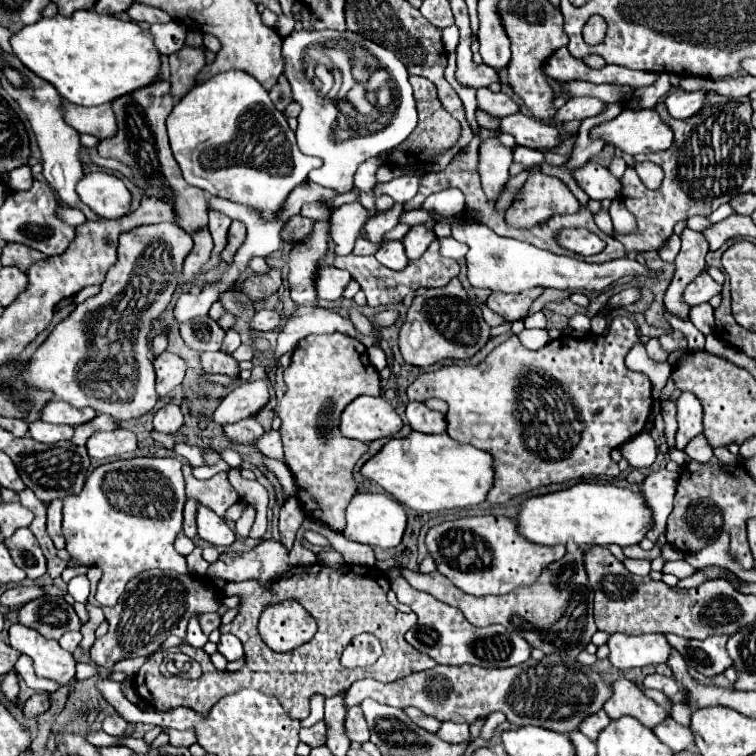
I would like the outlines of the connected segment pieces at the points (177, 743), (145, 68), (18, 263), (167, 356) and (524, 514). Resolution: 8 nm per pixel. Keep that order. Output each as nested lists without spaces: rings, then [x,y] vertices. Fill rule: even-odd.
[[[162,729],[164,733],[168,733],[170,737],[170,745],[172,747],[190,747],[192,743],[196,743],[196,735],[188,729],[188,731],[174,731],[174,729]]]
[[[92,9],[74,11],[70,17],[62,17],[62,15],[50,19],[42,17],[40,21],[26,25],[18,33],[14,33],[10,37],[10,45],[14,55],[24,63],[24,67],[28,67],[32,73],[52,83],[62,99],[86,107],[110,103],[120,95],[132,93],[156,81],[160,69],[160,53],[154,47],[152,35],[146,29],[142,29],[138,23],[122,21],[112,15],[98,15]]]
[[[6,243],[6,247],[2,249],[2,265],[14,265],[22,271],[26,271],[30,265],[34,265],[46,257],[48,255],[44,255],[42,251],[36,251],[22,243]]]
[[[164,351],[160,357],[154,359],[154,369],[156,369],[156,391],[160,397],[164,397],[182,383],[186,363],[176,353]]]
[[[578,483],[568,489],[548,493],[548,495],[536,495],[528,497],[516,515],[516,529],[518,533],[538,545],[566,545],[568,541],[574,541],[576,545],[610,545],[616,543],[620,547],[640,543],[646,535],[646,531],[652,527],[652,513],[646,507],[642,495],[632,489],[614,487],[614,485],[596,485],[596,483]]]

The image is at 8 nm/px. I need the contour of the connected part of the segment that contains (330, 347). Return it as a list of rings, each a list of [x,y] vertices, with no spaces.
[[[328,333],[328,335],[308,335],[298,341],[292,363],[284,369],[284,383],[286,393],[278,407],[278,417],[282,419],[280,435],[284,443],[284,455],[290,471],[294,473],[298,481],[298,497],[302,511],[308,517],[314,517],[318,521],[324,521],[334,531],[344,529],[344,509],[350,503],[352,495],[356,493],[356,483],[352,481],[352,469],[362,453],[366,453],[366,445],[356,439],[348,439],[340,435],[338,423],[340,413],[344,411],[344,405],[348,405],[352,399],[360,395],[380,395],[380,377],[374,365],[368,361],[366,347],[344,333]]]

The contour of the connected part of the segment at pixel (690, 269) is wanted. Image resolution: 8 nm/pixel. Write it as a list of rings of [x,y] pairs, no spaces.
[[[684,229],[680,239],[682,239],[682,249],[676,257],[674,279],[672,279],[670,287],[666,289],[664,303],[666,303],[668,311],[672,311],[680,317],[688,317],[690,307],[682,303],[682,291],[698,273],[702,273],[706,269],[704,257],[708,253],[708,243],[702,233],[692,231],[692,229]]]

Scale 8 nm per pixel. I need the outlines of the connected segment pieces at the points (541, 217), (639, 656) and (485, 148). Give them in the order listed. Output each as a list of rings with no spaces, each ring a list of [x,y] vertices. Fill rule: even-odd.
[[[530,167],[526,183],[518,191],[518,197],[512,201],[504,219],[514,229],[532,229],[540,223],[546,223],[554,215],[566,215],[566,213],[570,215],[570,213],[578,213],[578,211],[580,211],[580,203],[572,195],[572,191],[568,189],[568,185],[564,181],[550,177],[550,175],[544,175],[540,171],[540,167]]]
[[[612,633],[608,639],[610,649],[610,663],[616,669],[630,669],[630,667],[644,667],[644,665],[658,665],[666,663],[670,645],[662,635],[624,635]]]
[[[488,139],[480,143],[480,163],[478,173],[482,177],[482,189],[488,199],[496,199],[500,189],[504,189],[510,179],[508,167],[512,163],[512,149],[498,143],[498,139]]]

